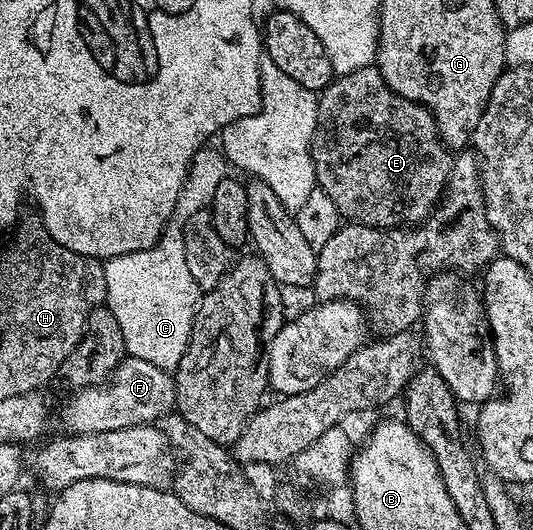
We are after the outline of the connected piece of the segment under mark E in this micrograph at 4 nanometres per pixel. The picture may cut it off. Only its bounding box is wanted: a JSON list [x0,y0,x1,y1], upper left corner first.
[310,67,452,229]

